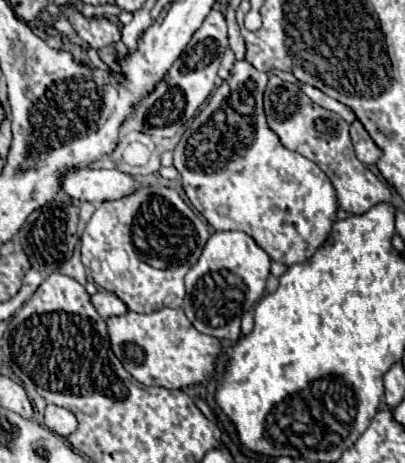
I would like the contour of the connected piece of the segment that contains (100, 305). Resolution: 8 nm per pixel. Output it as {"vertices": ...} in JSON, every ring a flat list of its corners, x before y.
{"vertices":[[101,290,93,296,93,306,97,308,97,312,103,316,103,318,111,318,111,316,123,316,129,312,127,304,115,296,113,292,107,292,107,290]]}

